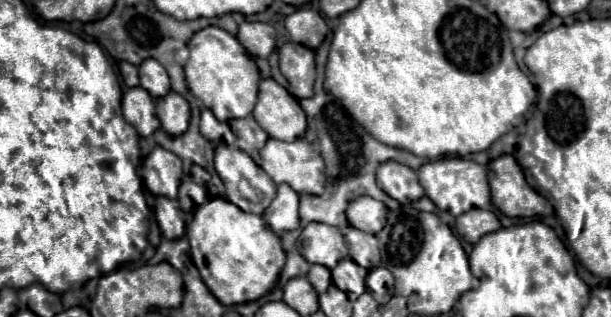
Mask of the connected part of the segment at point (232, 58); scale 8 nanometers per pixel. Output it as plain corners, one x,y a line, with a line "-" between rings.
206,27
188,41
188,49
190,59
184,65
184,73
192,95
202,99
202,103
220,121
250,115
256,105
260,73
254,63
254,57
244,51
240,41
222,27

